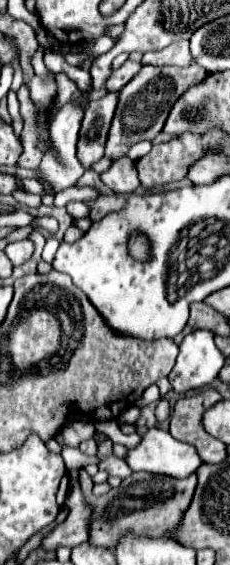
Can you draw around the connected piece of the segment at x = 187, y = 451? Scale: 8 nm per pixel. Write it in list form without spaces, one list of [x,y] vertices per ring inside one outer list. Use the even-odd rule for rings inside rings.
[[[153,427],[143,435],[143,441],[135,449],[129,449],[127,465],[133,471],[185,479],[195,473],[203,461],[195,447],[173,439],[169,431]]]

